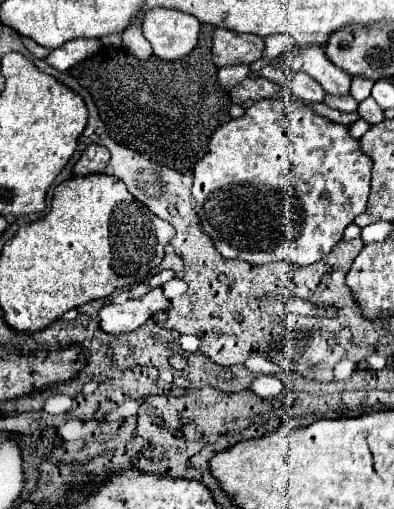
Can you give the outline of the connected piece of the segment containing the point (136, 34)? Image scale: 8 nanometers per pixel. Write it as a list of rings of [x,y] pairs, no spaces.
[[[141,21],[133,23],[125,33],[123,33],[123,43],[121,43],[133,57],[137,59],[147,59],[151,55],[151,45],[141,33]]]

